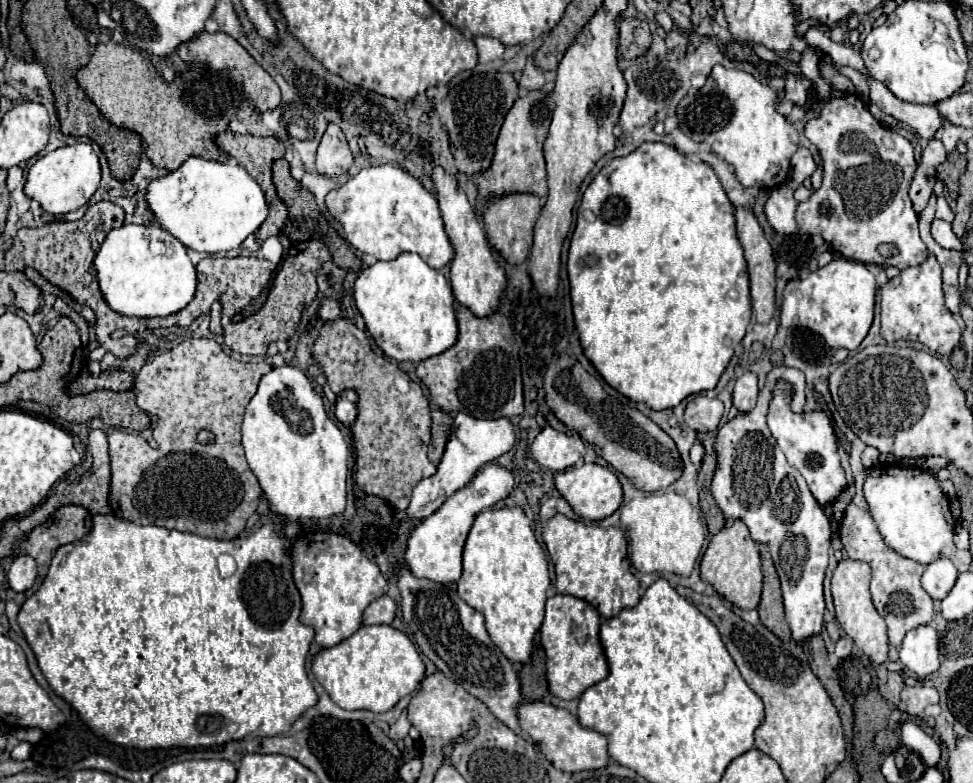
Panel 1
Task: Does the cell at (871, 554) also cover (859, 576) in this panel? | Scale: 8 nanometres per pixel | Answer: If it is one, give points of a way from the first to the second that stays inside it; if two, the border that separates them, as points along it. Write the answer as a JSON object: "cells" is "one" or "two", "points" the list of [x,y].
{"cells":"two","points":[[849,557],[852,560],[859,560],[870,565],[871,584],[869,589],[871,599],[878,614],[885,620],[891,648]]}

